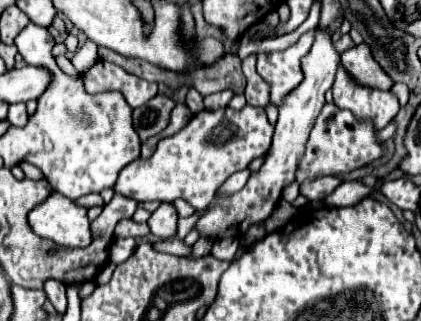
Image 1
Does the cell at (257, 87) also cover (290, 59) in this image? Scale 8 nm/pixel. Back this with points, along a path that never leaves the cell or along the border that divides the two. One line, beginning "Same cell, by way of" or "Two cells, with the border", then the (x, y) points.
Two cells, with the border (257, 54), (258, 60), (256, 69), (258, 75), (260, 75), (262, 79), (265, 79), (268, 83), (271, 83), (272, 103)

